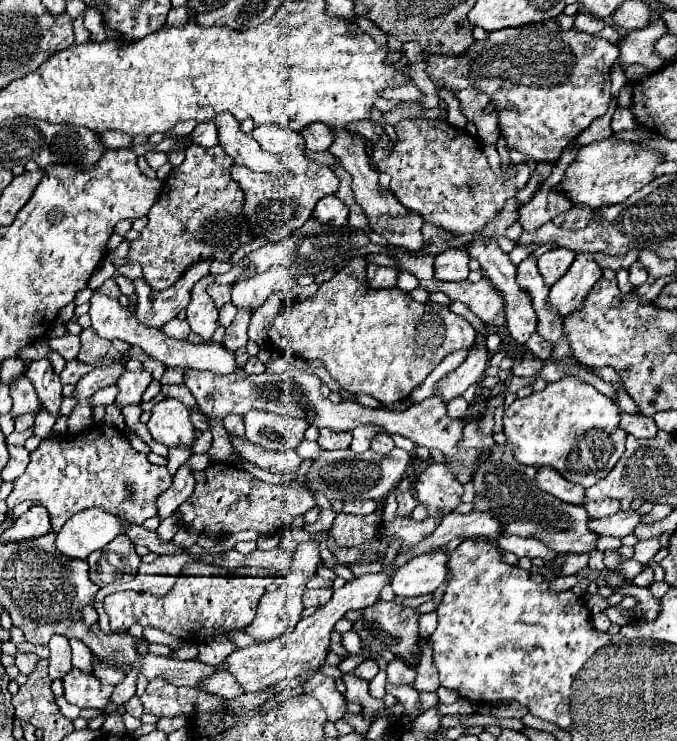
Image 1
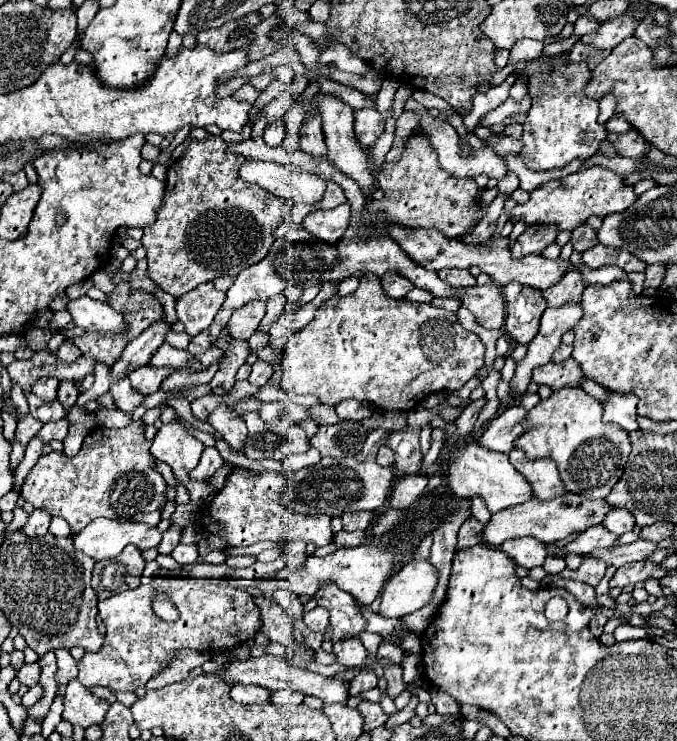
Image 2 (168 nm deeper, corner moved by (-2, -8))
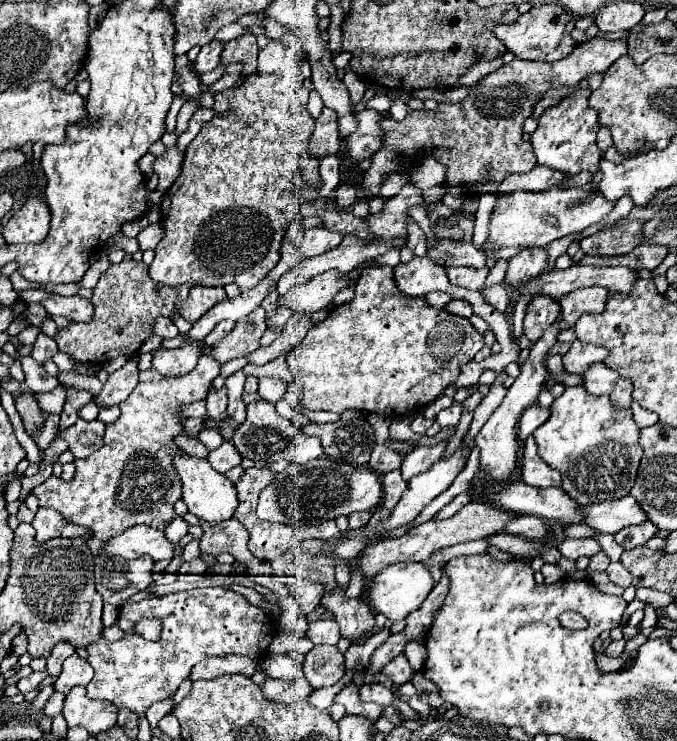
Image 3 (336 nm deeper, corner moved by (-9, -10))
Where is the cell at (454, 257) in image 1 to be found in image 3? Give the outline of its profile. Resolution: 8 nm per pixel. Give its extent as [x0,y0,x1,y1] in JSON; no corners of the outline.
[446,268,490,290]

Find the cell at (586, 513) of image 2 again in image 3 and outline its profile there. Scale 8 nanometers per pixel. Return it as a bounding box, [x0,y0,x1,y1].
[582,496,646,534]

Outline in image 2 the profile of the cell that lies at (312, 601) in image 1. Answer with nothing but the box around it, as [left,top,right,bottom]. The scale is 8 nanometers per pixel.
[303,608,329,632]

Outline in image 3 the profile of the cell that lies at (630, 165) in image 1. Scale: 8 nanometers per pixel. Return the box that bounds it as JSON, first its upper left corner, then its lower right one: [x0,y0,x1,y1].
[482,186,614,252]

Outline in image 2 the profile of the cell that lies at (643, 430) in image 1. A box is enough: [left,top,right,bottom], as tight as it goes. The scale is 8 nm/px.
[603,392,639,432]

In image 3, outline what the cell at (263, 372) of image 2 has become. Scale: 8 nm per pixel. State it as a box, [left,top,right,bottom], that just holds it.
[258,378,286,402]

